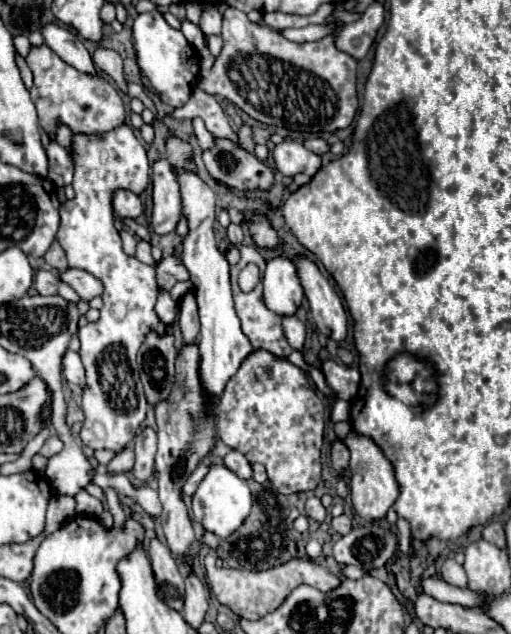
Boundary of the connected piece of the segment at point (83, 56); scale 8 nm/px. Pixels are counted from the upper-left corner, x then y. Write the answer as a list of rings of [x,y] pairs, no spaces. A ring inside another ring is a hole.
[[[50,25],[50,27],[42,27],[42,35],[46,45],[66,63],[70,63],[72,67],[76,67],[82,73],[88,75],[96,75],[96,67],[92,63],[90,53],[86,51],[86,47],[82,45],[82,41],[78,41],[76,35],[72,35],[70,31],[58,27],[58,25]]]

